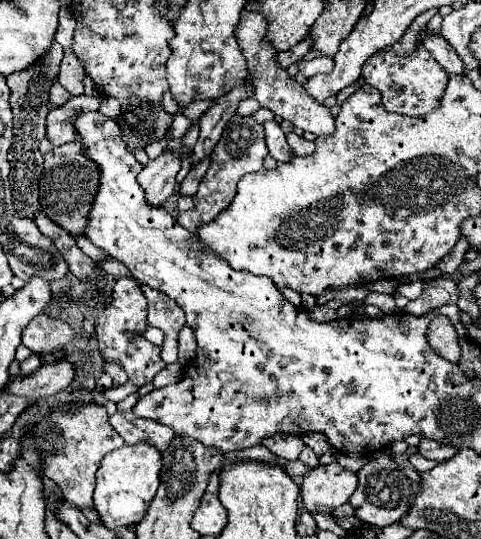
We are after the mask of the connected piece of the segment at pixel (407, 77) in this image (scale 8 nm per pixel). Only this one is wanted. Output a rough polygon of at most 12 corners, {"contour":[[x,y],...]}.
{"contour":[[421,45],[377,53],[365,81],[387,111],[421,117],[439,107],[449,75]]}

